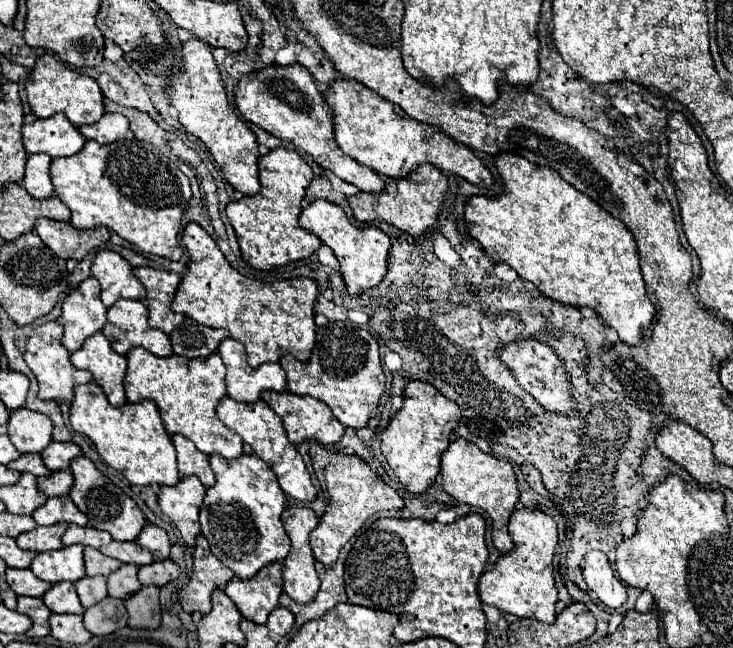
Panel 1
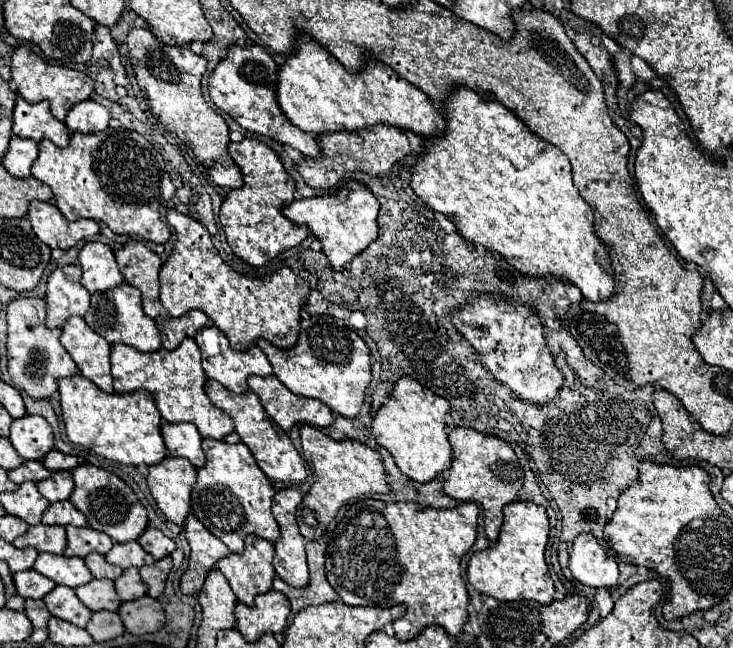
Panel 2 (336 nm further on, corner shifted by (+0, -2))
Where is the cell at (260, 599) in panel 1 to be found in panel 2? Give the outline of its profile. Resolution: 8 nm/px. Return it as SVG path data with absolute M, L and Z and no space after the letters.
M250 534L244 540L244 552L242 554L228 554L228 556L224 556L218 562L218 568L226 576L226 580L230 582L236 598L240 602L244 602L246 606L252 606L254 604L254 596L262 594L262 592L268 592L272 588L272 580L276 576L274 566L272 566L272 558L274 558L272 542L268 542L268 540L260 538L260 536Z

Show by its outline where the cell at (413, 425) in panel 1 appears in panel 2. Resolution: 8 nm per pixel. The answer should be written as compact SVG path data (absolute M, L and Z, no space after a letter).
M402 376L394 384L388 402L372 420L372 434L396 460L396 466L416 482L430 482L438 474L450 470L452 448L446 436L446 414L450 402L420 386L411 376Z

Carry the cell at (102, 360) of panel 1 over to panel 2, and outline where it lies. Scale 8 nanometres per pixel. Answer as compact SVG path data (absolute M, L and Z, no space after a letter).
M70 316L62 326L60 344L76 362L82 376L92 380L100 390L112 390L112 376L110 376L110 344L90 330L82 316Z

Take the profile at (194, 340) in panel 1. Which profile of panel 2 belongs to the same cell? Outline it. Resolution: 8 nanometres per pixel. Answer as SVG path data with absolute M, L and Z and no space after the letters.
M190 310L178 318L156 318L156 326L162 336L162 346L174 350L184 338L194 338L194 334L210 324L208 316L202 310Z

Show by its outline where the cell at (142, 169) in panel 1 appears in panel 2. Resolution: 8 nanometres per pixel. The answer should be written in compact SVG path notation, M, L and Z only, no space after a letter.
M106 128L96 134L70 134L70 146L58 148L50 140L42 140L38 144L40 154L38 160L32 164L32 176L46 182L54 192L56 208L68 220L92 218L96 222L104 222L114 234L128 234L128 236L142 236L144 240L164 244L170 238L168 224L160 218L160 202L168 202L176 188L170 182L170 176L164 166L164 158L152 148L152 144L134 130L114 130Z

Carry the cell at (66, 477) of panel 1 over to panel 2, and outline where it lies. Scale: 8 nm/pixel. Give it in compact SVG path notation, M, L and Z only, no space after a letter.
M66 470L54 472L48 480L42 480L36 484L40 494L50 500L50 502L60 502L60 500L68 500L68 496L74 490L74 482L72 482L72 474Z

